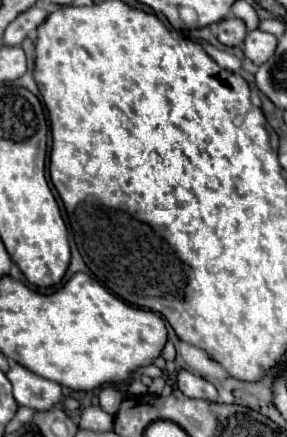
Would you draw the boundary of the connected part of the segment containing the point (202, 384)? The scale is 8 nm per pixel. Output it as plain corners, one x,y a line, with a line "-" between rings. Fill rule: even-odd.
179,370
177,374
177,388
189,396
189,398
199,398
199,400
207,400
207,402
217,402
217,390
211,382
207,382
205,378
199,378
187,370

